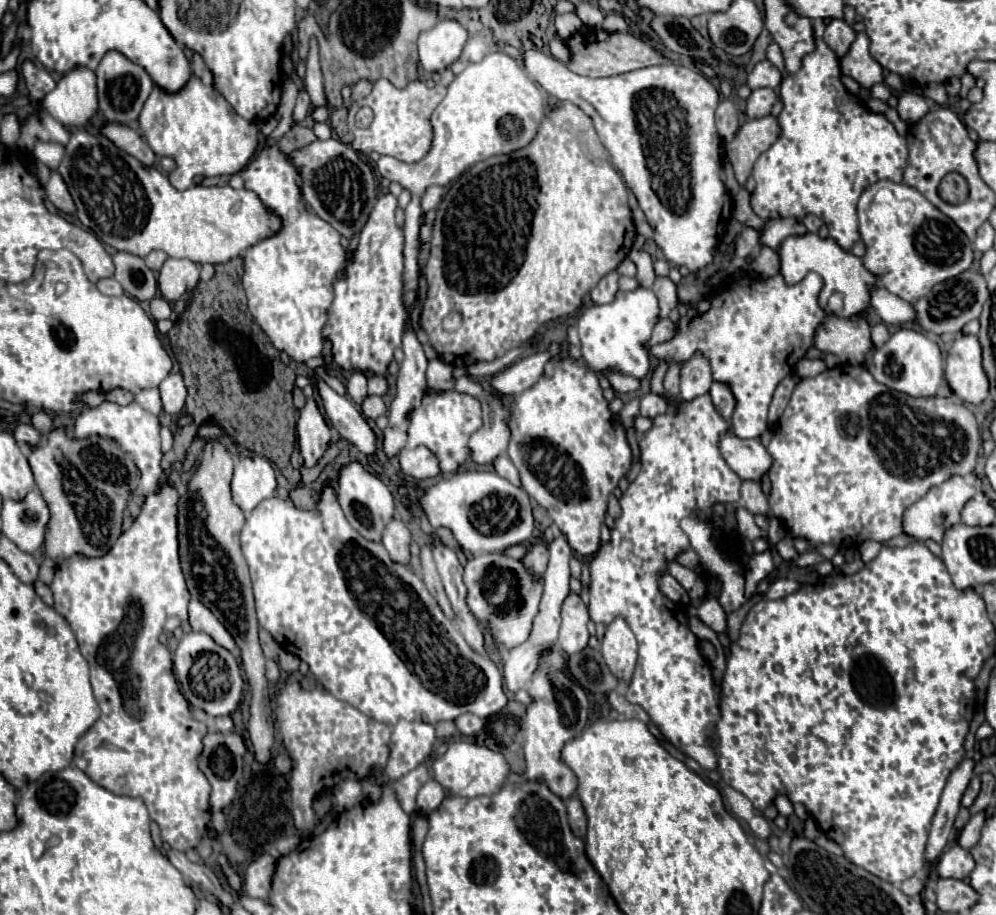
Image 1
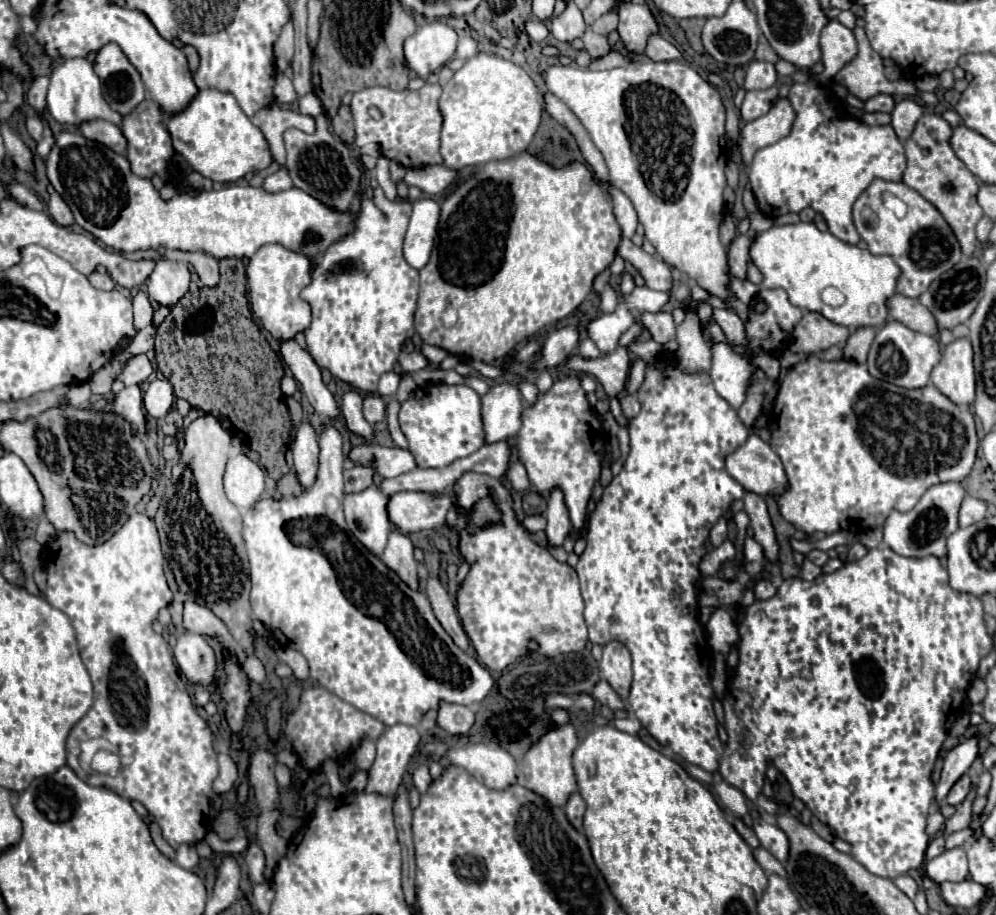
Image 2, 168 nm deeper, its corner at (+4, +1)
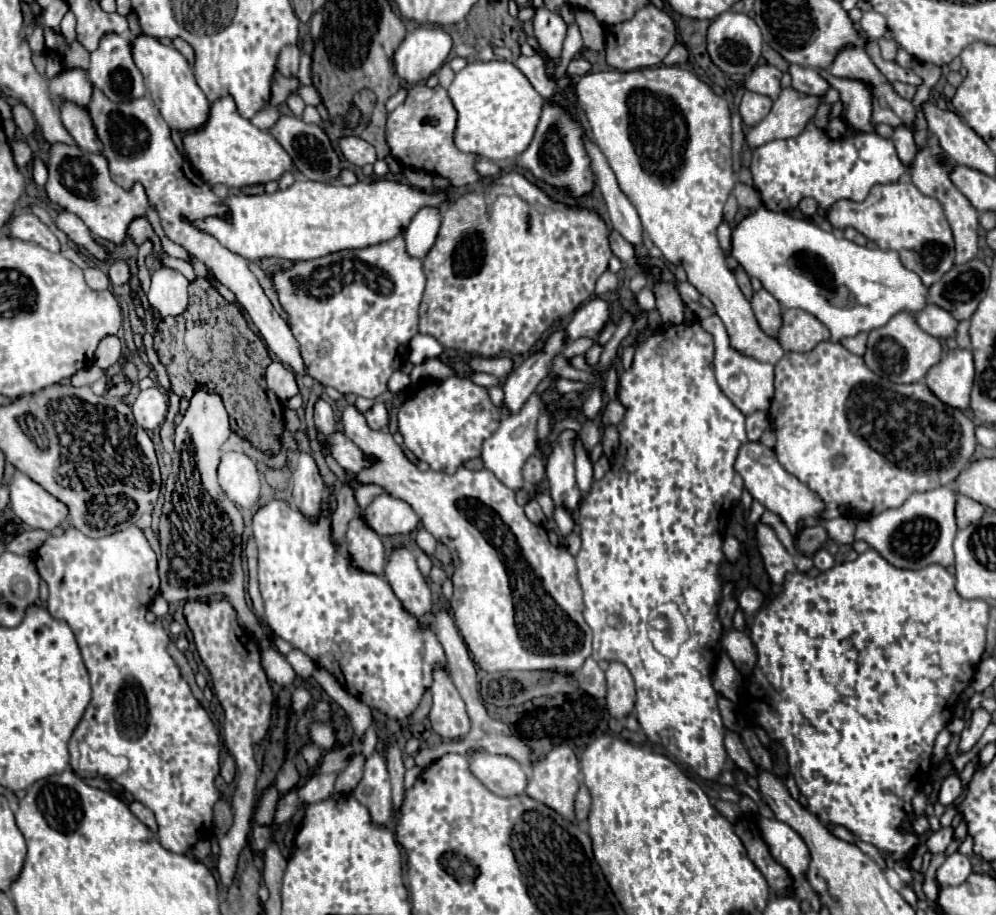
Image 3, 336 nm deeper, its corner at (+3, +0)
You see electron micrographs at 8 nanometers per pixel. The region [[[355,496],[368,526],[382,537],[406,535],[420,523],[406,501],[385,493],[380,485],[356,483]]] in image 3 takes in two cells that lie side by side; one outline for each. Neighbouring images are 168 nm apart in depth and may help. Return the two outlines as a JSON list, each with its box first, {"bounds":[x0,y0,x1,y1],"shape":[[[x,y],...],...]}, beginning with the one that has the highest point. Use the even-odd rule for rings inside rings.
[{"bounds":[355,484,385,511],"shape":[[[359,484],[355,485],[355,496],[358,503],[358,508],[363,511],[367,505],[372,504],[372,501],[378,496],[382,496],[385,490],[380,485],[376,484]]]},{"bounds":[362,492,420,537],"shape":[[[385,492],[367,505],[362,513],[368,526],[382,537],[406,535],[420,523],[420,517],[406,501]]]}]

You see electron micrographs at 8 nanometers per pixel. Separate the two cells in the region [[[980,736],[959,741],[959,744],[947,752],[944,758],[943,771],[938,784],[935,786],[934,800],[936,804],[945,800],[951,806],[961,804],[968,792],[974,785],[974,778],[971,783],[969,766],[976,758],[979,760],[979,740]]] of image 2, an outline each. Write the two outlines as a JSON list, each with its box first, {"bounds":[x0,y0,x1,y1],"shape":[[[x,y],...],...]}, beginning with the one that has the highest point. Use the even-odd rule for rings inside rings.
[{"bounds":[934,736,980,804],"shape":[[[972,736],[972,738],[959,741],[959,744],[947,752],[944,758],[943,771],[938,784],[935,786],[934,800],[936,804],[941,803],[949,794],[949,790],[953,784],[970,772],[969,766],[973,764],[976,758],[979,760],[979,740],[980,736]]]},{"bounds":[944,773,974,806],"shape":[[[966,773],[964,776],[961,776],[955,784],[953,784],[952,788],[949,790],[949,794],[944,799],[947,803],[951,804],[951,806],[957,806],[957,804],[961,804],[965,797],[967,797],[968,792],[972,789],[974,785],[974,778],[971,783],[971,778],[969,778],[971,774]]]}]

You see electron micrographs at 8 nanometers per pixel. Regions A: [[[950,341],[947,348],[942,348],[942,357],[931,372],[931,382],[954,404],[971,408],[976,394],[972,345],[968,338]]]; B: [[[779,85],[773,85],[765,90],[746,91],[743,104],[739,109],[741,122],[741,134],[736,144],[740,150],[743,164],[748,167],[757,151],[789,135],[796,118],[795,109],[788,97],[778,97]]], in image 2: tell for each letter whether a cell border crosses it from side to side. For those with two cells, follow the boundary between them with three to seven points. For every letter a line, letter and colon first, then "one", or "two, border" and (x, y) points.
A: one
B: two, border (778, 97), (763, 115), (743, 123)

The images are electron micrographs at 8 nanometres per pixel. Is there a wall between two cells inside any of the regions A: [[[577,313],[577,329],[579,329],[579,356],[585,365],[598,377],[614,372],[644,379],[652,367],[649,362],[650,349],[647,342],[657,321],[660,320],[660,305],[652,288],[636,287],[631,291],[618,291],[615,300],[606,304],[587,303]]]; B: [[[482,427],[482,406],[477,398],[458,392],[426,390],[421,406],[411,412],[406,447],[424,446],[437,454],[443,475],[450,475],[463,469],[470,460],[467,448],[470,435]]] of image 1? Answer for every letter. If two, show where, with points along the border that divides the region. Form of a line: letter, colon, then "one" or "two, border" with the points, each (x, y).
A: one
B: one

